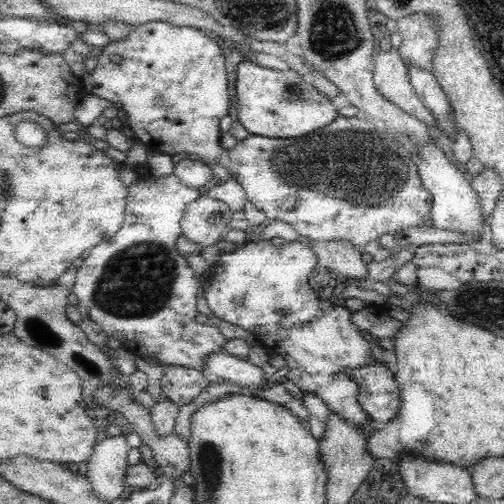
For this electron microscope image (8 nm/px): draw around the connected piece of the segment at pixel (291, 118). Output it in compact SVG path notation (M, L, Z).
M247 58L237 65L236 96L238 99L238 120L250 134L268 138L294 138L331 123L338 115L338 109L328 96L320 93L314 85L306 83L304 77L292 69L280 71L260 67L252 58Z

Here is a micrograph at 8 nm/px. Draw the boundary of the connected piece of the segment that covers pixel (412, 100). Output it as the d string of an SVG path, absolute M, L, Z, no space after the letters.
M399 49L380 51L375 59L373 79L375 89L386 97L386 100L390 100L400 110L416 117L425 125L437 127L436 119L414 92Z

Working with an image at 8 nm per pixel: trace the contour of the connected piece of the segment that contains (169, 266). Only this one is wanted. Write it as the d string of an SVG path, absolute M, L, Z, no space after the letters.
M137 167L137 176L140 178L142 174L142 184L134 184L128 188L130 198L127 196L127 206L126 206L126 218L124 218L124 223L120 230L116 231L116 235L113 235L108 241L98 244L96 247L92 248L92 252L88 252L83 264L77 268L76 280L73 286L73 292L79 299L80 304L88 308L89 319L96 322L101 328L101 332L108 335L109 337L116 338L120 341L121 346L128 349L135 356L152 356L157 358L159 362L165 365L178 365L186 368L196 369L198 371L203 370L203 366L206 365L207 356L210 353L219 353L224 350L224 345L227 339L222 335L220 329L218 328L198 328L198 324L194 322L194 316L197 316L199 312L197 311L196 297L199 292L201 292L199 287L199 282L194 276L193 270L189 267L187 259L178 254L178 249L174 248L174 244L182 236L181 232L181 221L184 217L186 208L189 203L195 202L202 196L202 190L195 190L191 187L183 186L179 182L176 175L172 174L170 176L161 176L161 178L154 178L154 176L148 176L148 172L143 170L142 167Z

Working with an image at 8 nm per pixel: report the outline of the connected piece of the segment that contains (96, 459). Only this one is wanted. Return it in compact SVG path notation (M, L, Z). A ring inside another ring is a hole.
M124 430L105 435L94 445L86 477L100 501L110 502L122 494L129 448Z

